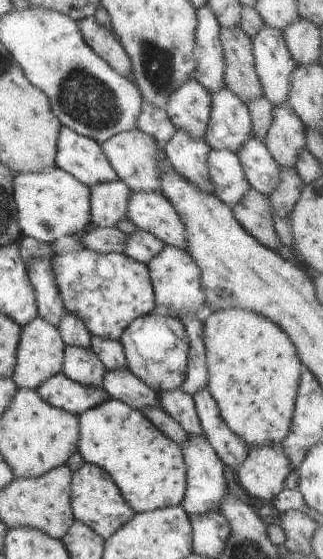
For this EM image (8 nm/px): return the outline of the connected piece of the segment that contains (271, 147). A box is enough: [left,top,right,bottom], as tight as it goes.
[263,103,307,169]

